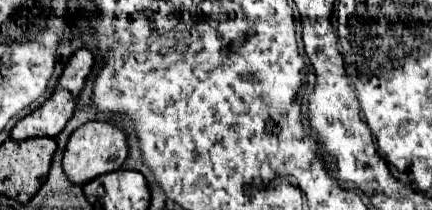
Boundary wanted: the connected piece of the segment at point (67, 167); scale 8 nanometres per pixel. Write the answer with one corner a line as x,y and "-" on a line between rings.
87,122
81,128
77,128
67,142
63,154
63,172
71,184
83,186
101,174
119,170
125,158
127,158
127,140
117,126
109,122

